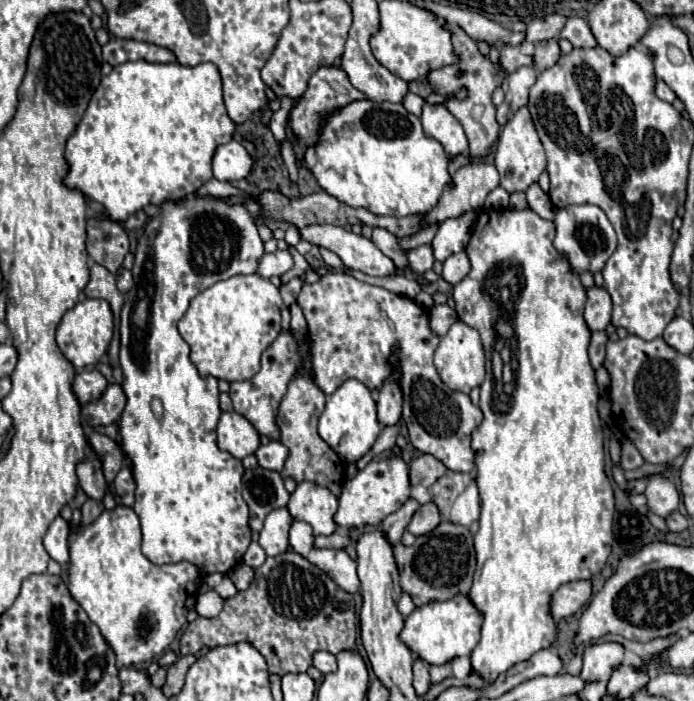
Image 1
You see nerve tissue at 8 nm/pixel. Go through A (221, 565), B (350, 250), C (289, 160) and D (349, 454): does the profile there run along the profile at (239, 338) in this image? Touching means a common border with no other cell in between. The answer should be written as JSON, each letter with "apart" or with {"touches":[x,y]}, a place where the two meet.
{"A":{"touches":[185,312]},"B":"apart","C":"apart","D":"apart"}

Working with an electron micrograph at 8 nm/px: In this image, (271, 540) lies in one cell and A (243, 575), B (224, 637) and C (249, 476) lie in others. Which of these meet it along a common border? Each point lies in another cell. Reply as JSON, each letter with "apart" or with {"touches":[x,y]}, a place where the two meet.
{"A":"apart","B":{"touches":[278,554]},"C":{"touches":[268,514]}}

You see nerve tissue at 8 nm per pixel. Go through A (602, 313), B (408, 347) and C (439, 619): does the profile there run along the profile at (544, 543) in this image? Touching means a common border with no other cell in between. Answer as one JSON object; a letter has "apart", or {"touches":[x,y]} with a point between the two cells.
{"A":{"touches":[584,312]},"B":{"touches":[471,433]},"C":{"touches":[481,623]}}

